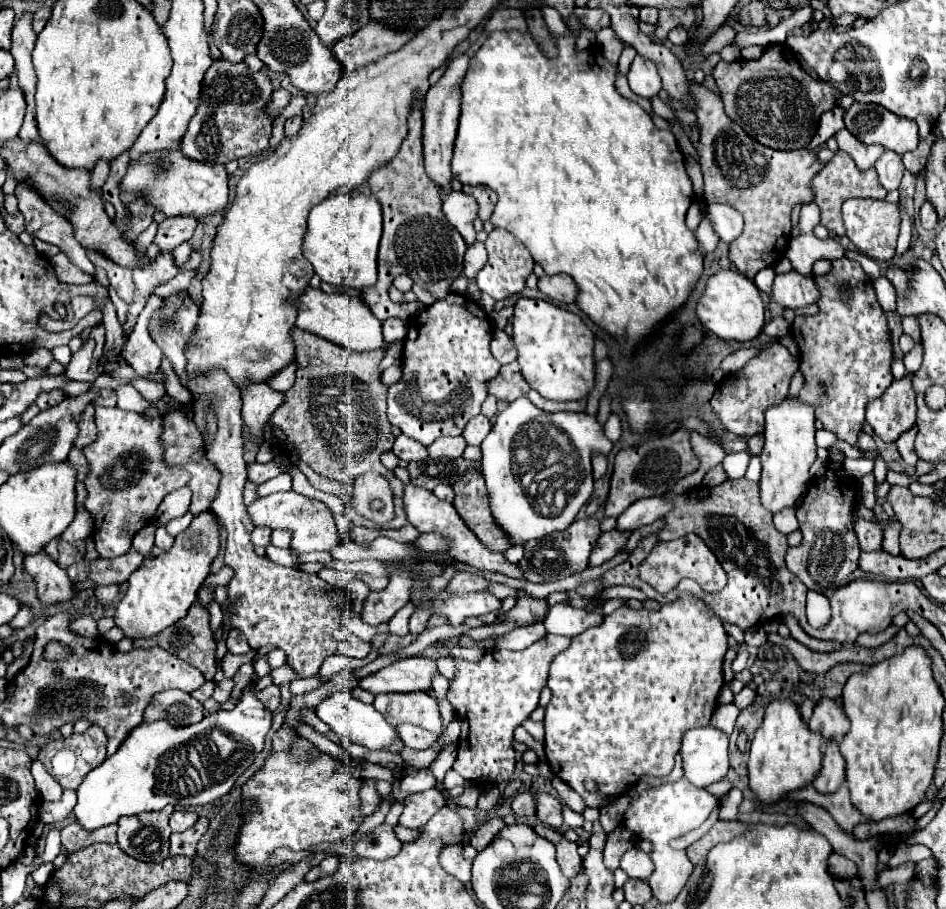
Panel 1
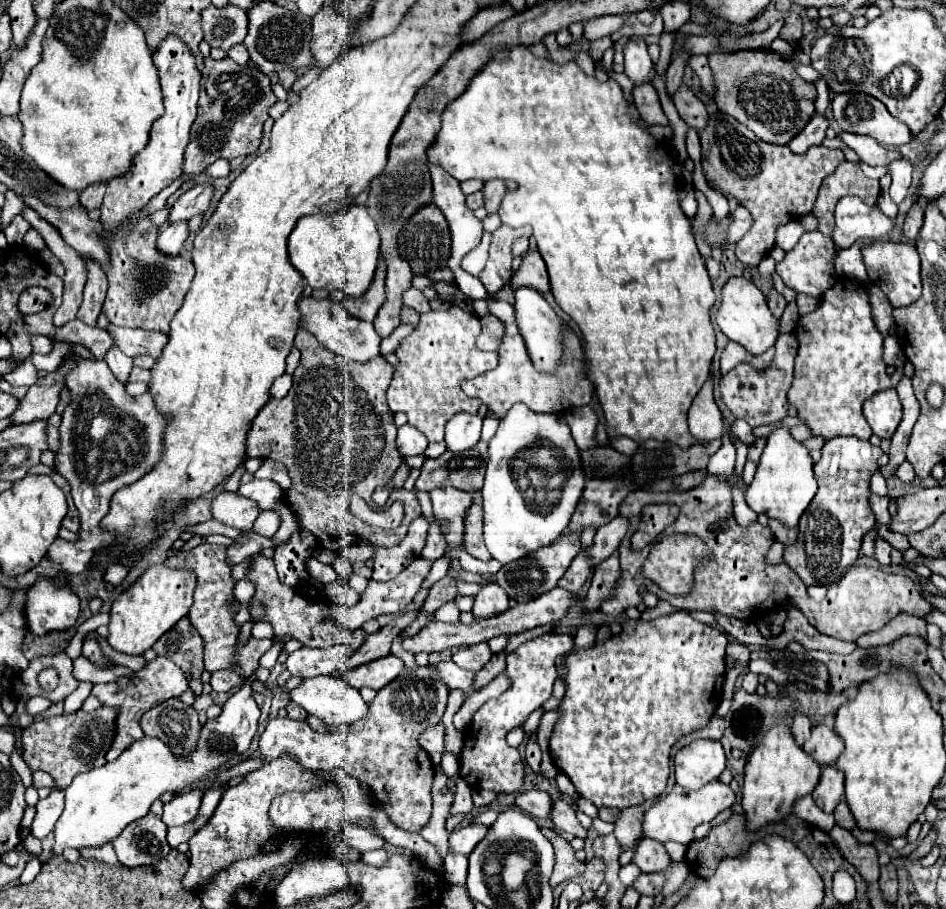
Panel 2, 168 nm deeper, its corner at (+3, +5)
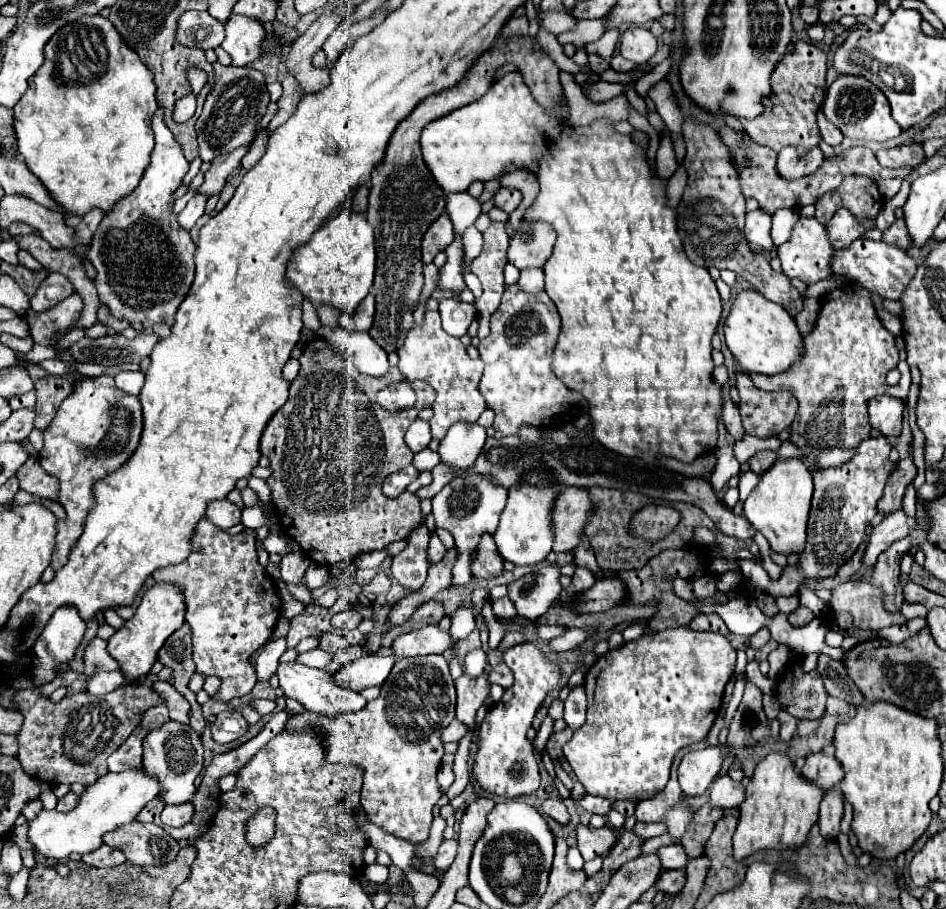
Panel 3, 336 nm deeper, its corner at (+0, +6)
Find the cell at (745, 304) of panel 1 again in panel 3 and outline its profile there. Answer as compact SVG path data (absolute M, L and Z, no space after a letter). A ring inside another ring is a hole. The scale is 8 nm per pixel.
M744 290L734 300L730 316L724 326L726 344L748 374L780 374L796 364L804 354L804 340L796 328L796 322L786 310L758 294L756 290Z

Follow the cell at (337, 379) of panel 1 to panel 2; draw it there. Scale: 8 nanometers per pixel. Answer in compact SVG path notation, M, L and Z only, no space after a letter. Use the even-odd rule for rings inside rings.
M299 329L295 347L301 351L301 361L293 373L293 387L287 397L269 401L257 413L247 433L247 455L285 463L293 479L293 487L285 491L285 501L299 509L305 529L317 537L321 547L337 549L333 543L343 535L357 535L359 539L383 547L399 543L407 533L409 523L421 515L415 491L393 491L405 505L405 519L393 531L383 531L355 519L347 503L329 507L327 493L331 489L353 489L363 497L369 497L377 485L389 483L401 465L403 457L395 447L397 427L385 401L393 367L383 355L365 363L343 359L305 329Z

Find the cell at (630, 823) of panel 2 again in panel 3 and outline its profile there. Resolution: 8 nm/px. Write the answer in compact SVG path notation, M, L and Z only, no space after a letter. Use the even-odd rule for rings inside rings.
M698 742L694 746L687 746L682 748L674 757L670 779L666 788L662 792L658 792L654 798L648 798L644 802L640 802L636 806L636 820L644 820L644 822L660 822L664 818L664 814L682 798L682 790L680 790L680 784L678 784L677 769L681 762L681 759L690 751L688 750L700 750L706 748L706 742Z

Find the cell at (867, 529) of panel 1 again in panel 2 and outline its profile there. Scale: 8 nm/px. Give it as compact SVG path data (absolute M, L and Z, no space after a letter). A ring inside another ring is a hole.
M875 537L875 559L881 563L881 565L889 565L891 559L889 559L889 551L891 551L891 545L883 539L883 537Z

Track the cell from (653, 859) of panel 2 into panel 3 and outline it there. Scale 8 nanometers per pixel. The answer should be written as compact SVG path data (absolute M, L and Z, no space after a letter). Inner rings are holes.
M674 844L674 846L662 846L658 850L658 854L662 858L662 866L668 864L666 868L684 868L686 862L688 862L688 854L678 844Z

